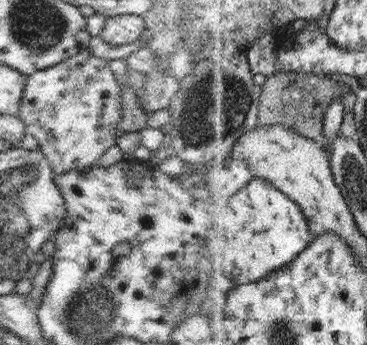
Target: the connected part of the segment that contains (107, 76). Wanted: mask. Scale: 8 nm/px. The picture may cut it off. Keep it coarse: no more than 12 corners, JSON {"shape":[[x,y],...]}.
{"shape":[[86,48],[27,76],[18,116],[53,177],[115,145],[122,86]]}

